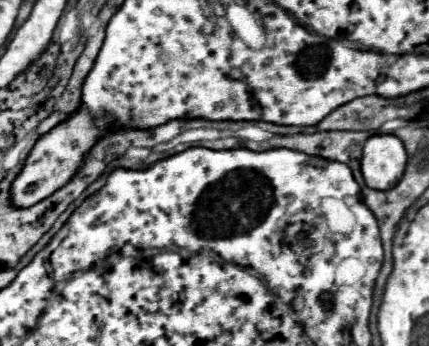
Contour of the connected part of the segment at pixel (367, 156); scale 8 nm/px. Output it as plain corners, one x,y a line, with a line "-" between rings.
372,135
362,151
362,175
372,189
392,189
404,175
406,151
396,135

